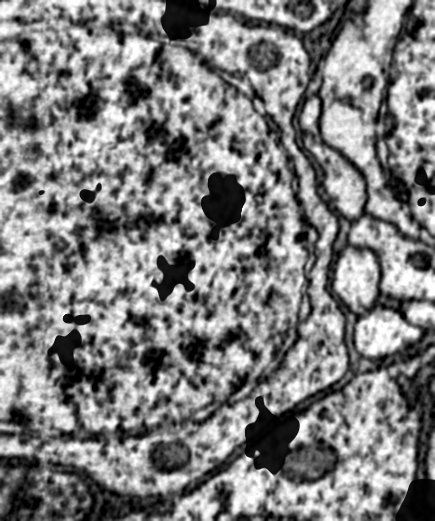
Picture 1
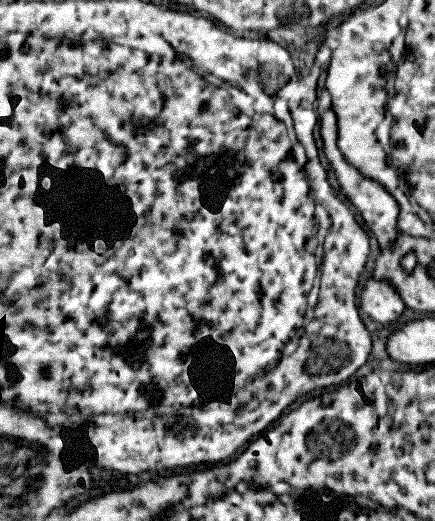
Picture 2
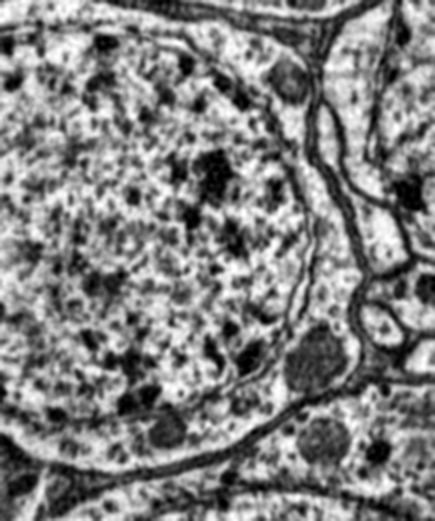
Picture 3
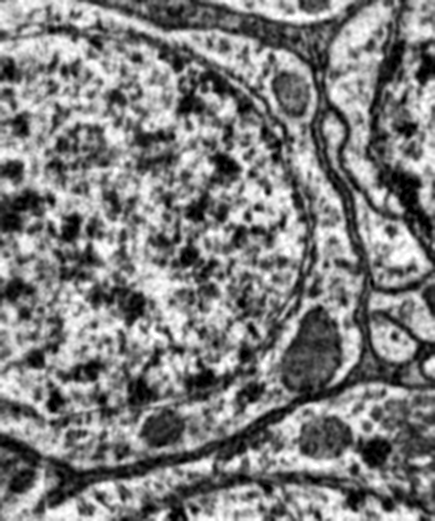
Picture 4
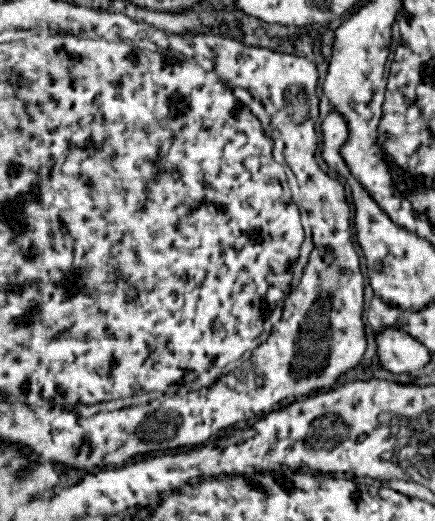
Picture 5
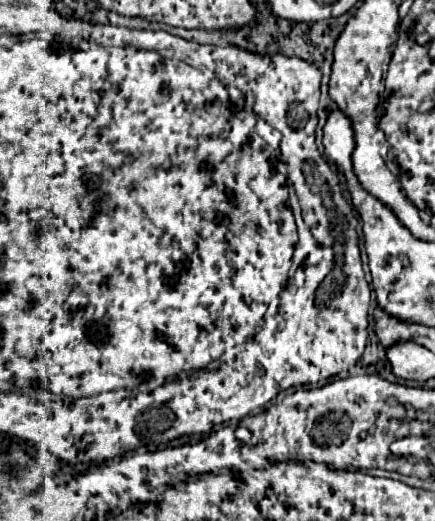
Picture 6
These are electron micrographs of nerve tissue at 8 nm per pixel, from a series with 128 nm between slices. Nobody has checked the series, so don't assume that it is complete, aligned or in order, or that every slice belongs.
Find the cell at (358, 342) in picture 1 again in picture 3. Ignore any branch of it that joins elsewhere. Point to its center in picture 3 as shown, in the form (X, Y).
(431, 358)

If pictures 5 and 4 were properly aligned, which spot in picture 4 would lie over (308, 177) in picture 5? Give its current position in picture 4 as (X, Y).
(308, 177)

